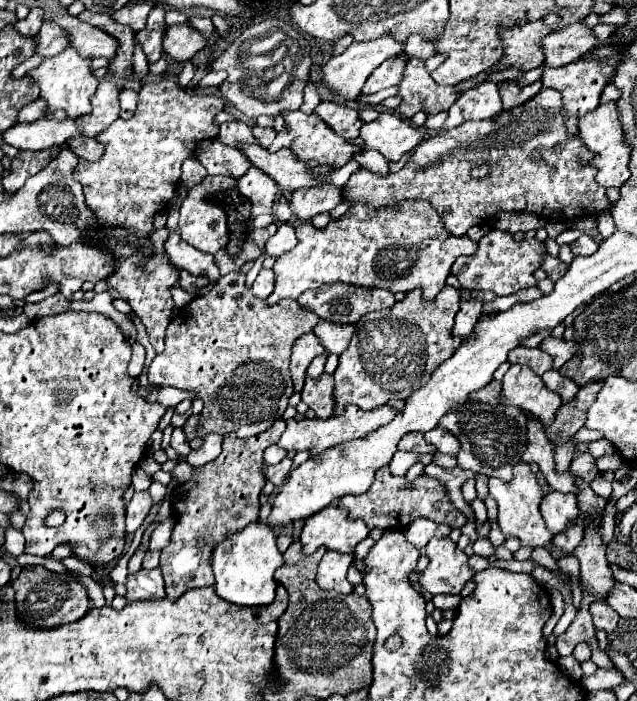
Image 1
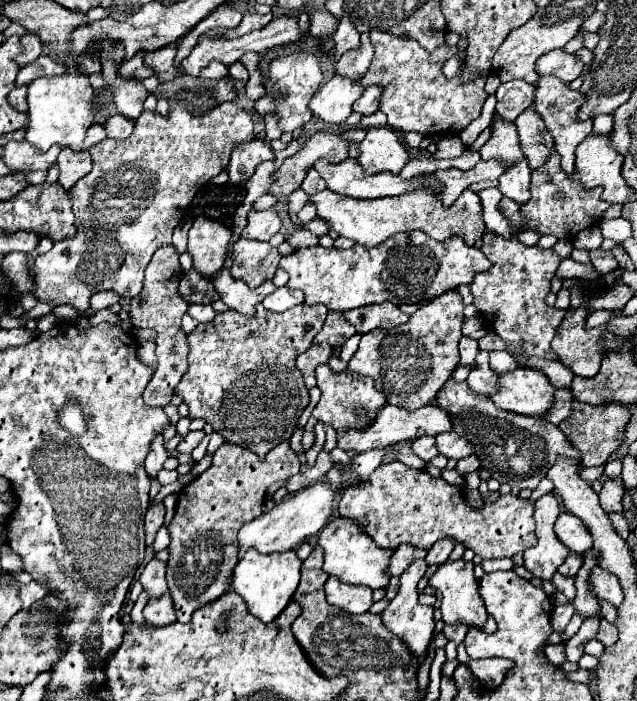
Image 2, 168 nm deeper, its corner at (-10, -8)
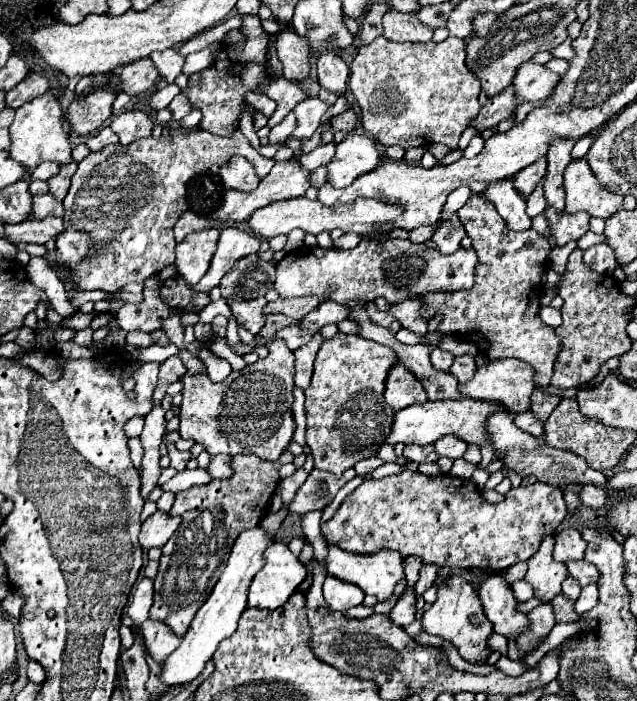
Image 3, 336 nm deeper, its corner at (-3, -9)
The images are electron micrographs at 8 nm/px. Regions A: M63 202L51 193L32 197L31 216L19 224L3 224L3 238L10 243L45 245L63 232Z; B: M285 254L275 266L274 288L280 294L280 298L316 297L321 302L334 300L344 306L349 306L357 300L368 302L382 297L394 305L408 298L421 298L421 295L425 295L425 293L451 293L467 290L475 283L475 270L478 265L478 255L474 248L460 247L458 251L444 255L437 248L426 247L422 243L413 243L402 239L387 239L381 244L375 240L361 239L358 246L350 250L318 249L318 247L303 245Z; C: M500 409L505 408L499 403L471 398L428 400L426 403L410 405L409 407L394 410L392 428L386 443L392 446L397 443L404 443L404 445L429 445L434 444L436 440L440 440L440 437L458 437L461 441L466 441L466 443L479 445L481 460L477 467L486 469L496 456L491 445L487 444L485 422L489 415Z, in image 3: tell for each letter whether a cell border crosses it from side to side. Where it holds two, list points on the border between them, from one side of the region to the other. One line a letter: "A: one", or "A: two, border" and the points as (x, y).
A: two, border (29, 217), (36, 220), (46, 216), (60, 217)
B: one
C: one

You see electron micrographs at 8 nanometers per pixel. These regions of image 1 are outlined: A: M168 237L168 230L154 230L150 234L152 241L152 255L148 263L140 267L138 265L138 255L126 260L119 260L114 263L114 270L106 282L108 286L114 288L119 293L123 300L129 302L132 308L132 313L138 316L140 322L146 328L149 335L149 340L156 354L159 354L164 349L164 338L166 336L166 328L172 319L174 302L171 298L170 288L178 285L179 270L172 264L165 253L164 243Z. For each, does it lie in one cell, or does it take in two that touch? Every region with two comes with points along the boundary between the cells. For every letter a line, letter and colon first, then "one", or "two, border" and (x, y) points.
A: one

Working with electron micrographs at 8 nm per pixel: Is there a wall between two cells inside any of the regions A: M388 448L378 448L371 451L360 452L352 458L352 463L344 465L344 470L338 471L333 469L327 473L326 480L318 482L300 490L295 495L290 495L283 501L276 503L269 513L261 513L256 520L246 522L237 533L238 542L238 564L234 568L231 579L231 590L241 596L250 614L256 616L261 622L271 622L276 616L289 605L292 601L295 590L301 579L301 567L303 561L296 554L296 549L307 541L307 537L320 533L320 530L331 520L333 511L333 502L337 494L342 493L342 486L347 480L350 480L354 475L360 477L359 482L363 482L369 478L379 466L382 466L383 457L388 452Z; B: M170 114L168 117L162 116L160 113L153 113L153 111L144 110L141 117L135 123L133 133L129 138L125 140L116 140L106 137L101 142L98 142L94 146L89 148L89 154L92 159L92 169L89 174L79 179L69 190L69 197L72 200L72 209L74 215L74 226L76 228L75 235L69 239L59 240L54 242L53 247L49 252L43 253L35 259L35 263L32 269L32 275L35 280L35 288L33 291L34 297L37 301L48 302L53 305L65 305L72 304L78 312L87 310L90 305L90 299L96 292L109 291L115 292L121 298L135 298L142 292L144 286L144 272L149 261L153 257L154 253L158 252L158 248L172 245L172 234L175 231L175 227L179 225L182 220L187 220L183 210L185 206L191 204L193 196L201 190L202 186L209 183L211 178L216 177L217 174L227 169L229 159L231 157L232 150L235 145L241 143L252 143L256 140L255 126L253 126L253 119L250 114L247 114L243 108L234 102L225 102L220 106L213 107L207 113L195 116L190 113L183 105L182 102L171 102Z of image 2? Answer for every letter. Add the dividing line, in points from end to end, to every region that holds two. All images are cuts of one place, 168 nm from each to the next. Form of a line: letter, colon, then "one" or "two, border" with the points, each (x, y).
A: two, border (295, 549), (286, 549), (272, 554), (264, 554), (250, 549), (238, 561)
B: one

